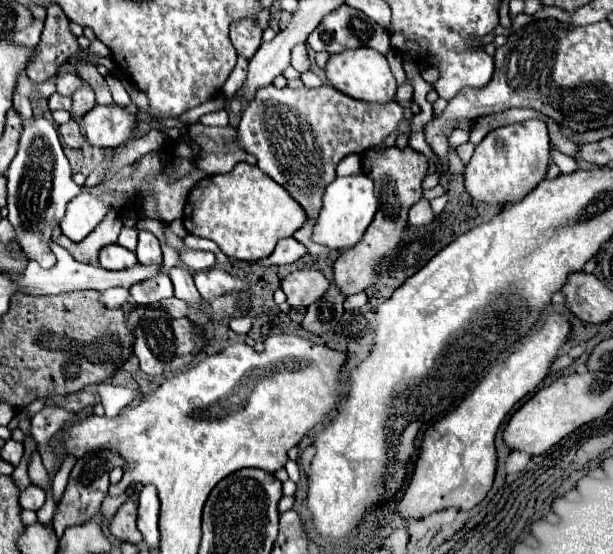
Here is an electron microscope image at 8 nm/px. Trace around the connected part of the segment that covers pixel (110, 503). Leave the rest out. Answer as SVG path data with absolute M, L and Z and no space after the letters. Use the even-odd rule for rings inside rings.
M122 493L122 495L118 495L118 497L108 495L108 497L104 499L104 503L102 503L102 515L104 515L104 517L112 517L112 515L118 511L118 507L120 507L128 497L130 497L130 495L126 495L126 493Z

